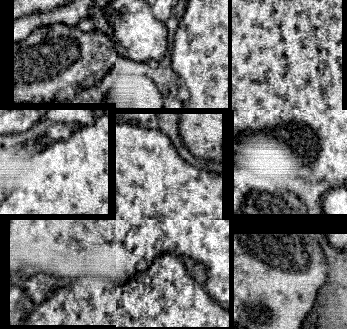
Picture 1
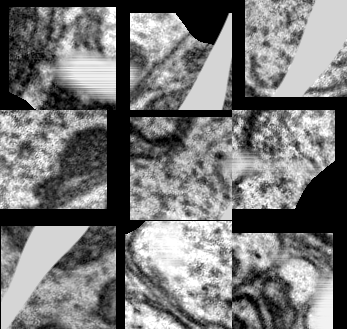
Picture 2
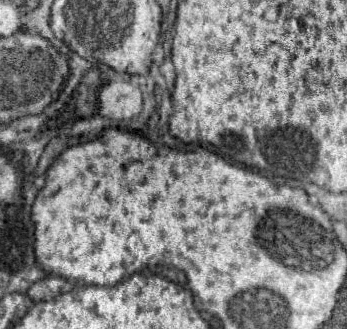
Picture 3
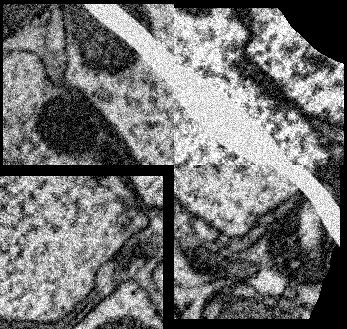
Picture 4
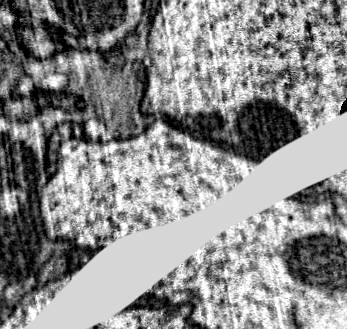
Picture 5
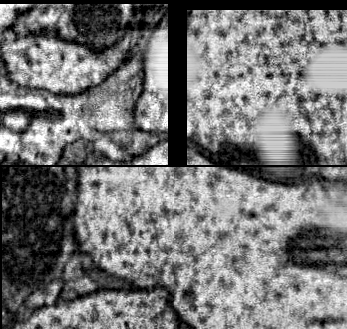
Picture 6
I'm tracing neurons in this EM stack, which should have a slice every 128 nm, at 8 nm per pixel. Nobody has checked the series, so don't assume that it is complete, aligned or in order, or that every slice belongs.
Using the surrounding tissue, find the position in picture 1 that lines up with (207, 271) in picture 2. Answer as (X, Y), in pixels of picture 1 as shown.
(215, 37)

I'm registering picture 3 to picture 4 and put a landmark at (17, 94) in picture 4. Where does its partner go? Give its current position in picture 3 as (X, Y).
(342, 151)

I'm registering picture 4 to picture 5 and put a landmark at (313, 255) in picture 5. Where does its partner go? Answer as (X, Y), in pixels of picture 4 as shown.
(104, 41)

